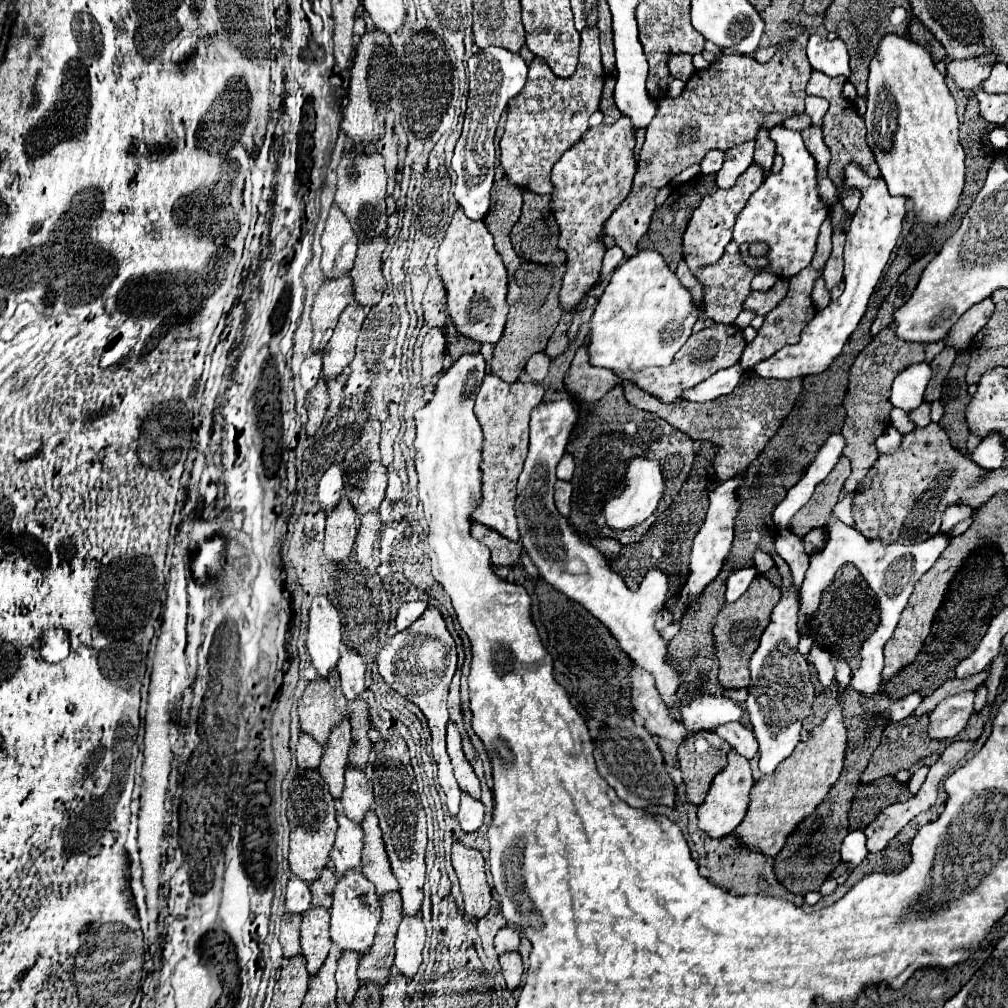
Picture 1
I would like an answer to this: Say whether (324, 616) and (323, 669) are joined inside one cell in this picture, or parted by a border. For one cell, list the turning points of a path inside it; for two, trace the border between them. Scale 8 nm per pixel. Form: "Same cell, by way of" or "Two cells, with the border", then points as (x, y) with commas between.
Same cell, by way of (324, 643)

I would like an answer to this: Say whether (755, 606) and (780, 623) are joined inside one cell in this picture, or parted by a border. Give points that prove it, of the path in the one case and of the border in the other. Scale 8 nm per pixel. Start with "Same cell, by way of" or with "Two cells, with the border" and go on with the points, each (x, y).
Two cells, with the border (753, 653), (759, 647), (760, 637), (763, 635), (764, 629), (768, 628), (768, 621), (770, 621), (773, 610), (779, 603), (782, 594)

